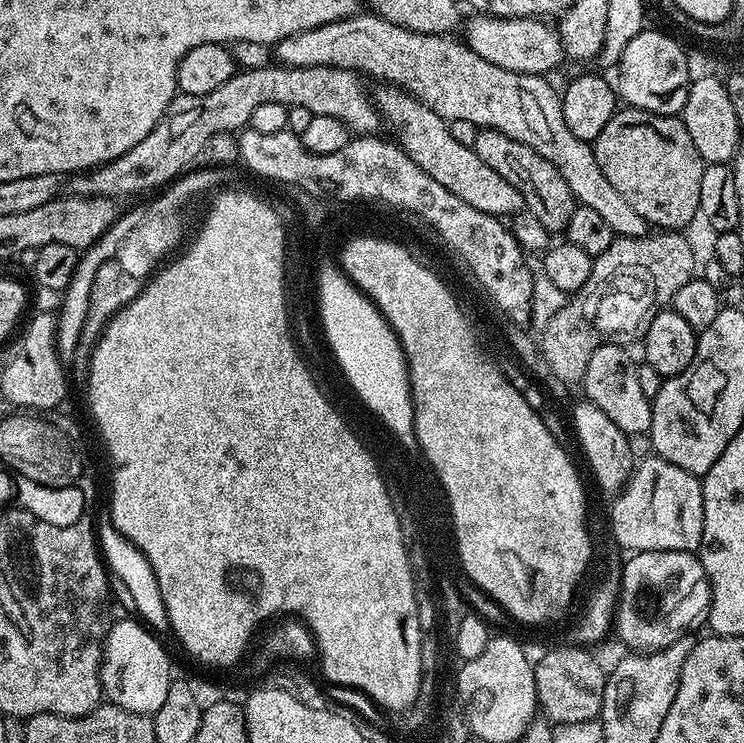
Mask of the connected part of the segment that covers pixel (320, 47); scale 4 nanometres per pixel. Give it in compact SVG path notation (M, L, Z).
M353 14L345 20L335 20L326 26L318 26L314 30L299 32L290 38L281 40L274 48L275 59L287 68L330 66L331 68L345 68L351 72L363 74L365 77L373 76L376 80L384 79L380 81L403 88L405 92L418 97L443 120L474 122L479 129L498 130L502 134L514 138L514 142L522 142L526 146L530 146L530 150L542 154L542 158L546 158L546 162L553 164L558 170L558 174L562 174L562 178L566 178L566 186L570 186L577 205L590 206L590 210L596 211L616 236L638 238L648 235L650 225L642 218L642 214L638 214L638 210L633 210L626 202L626 198L622 198L622 194L618 194L618 190L614 190L614 186L610 186L610 182L606 182L606 174L602 174L602 166L598 166L593 145L587 140L579 140L574 138L574 134L570 134L570 126L566 126L566 118L562 118L562 106L557 89L555 92L547 84L544 76L531 76L530 74L518 74L514 70L502 70L502 66L494 66L490 62L478 58L478 54L474 54L474 50L470 50L467 44L448 34L442 36L422 34L392 24L389 20L384 20L375 14L360 15Z

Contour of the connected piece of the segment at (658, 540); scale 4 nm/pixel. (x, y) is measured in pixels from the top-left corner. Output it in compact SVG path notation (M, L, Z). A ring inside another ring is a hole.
M653 454L633 467L627 484L613 500L616 501L612 504L612 536L622 547L629 548L629 553L654 550L699 553L704 529L701 477Z

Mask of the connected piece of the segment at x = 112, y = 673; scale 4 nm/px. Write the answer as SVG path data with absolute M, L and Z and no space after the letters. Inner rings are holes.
M139 619L120 620L111 625L108 635L104 638L104 660L100 663L100 687L103 695L111 703L122 706L131 712L154 714L162 701L166 699L166 690L170 690L174 679L172 673L172 660L168 652L155 640L153 633Z

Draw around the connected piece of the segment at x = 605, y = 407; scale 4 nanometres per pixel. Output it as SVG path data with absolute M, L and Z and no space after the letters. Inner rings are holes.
M605 342L590 354L582 389L584 388L583 395L587 400L598 406L598 410L602 410L602 414L606 414L606 418L610 418L614 426L633 436L651 429L652 405L640 389L636 373L637 361L632 361L631 354L626 349L619 348L620 346L616 342Z

